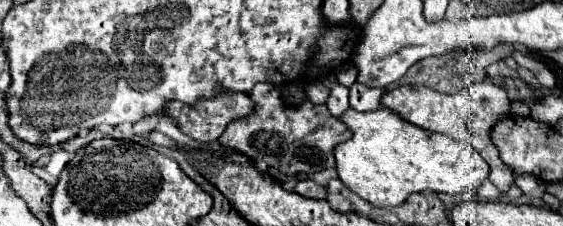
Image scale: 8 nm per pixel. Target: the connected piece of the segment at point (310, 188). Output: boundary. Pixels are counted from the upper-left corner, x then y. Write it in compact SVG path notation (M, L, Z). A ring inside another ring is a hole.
M304 178L304 180L300 180L300 182L296 184L294 190L296 190L298 194L306 196L306 198L326 198L326 188L324 188L322 184L314 182L312 178Z

